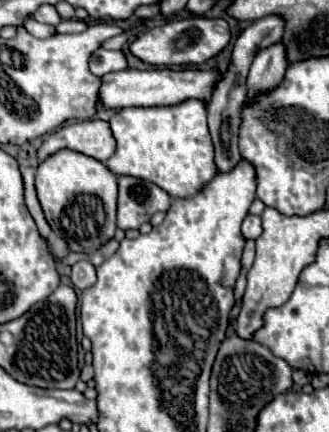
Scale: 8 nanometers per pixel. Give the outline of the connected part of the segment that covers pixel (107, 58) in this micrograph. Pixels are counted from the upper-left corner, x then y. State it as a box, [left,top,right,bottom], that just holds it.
[89,47,127,77]

